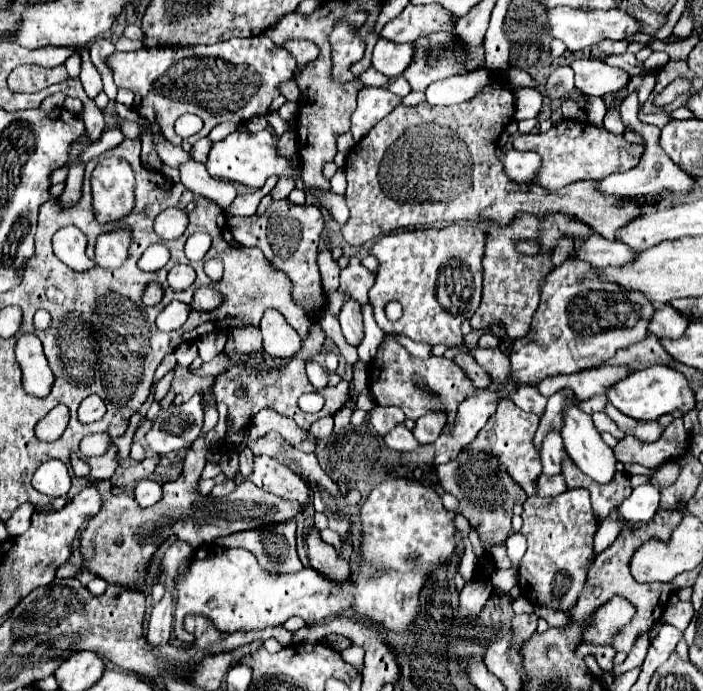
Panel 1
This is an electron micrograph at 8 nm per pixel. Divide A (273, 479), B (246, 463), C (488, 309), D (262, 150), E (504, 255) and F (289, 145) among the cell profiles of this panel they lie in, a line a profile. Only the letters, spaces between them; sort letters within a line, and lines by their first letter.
A
B
C E
D
F

